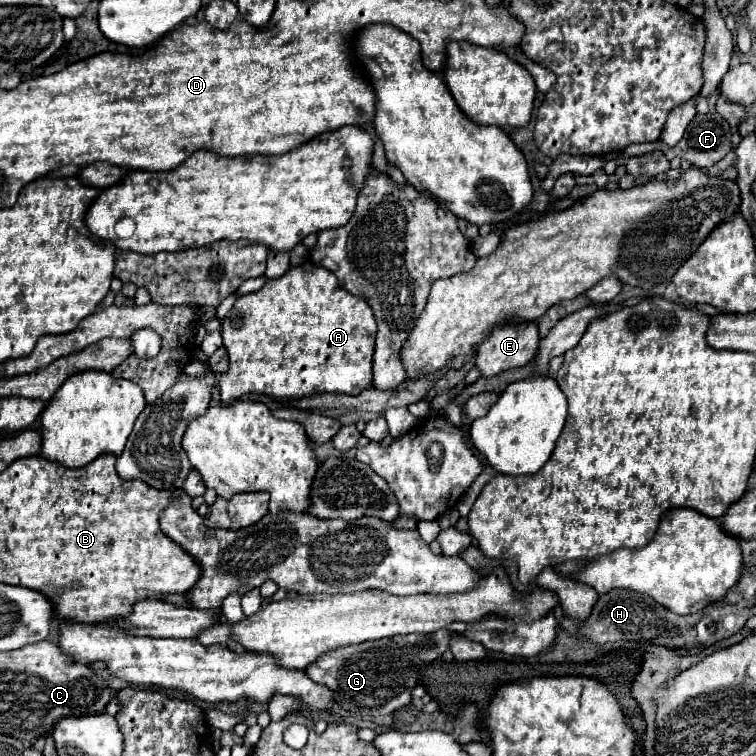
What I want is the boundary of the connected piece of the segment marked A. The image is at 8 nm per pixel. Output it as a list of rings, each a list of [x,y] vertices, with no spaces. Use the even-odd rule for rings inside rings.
[[[304,263],[290,267],[282,277],[268,279],[256,293],[242,295],[222,323],[222,339],[228,349],[230,367],[218,373],[218,391],[222,403],[244,395],[268,395],[272,399],[298,399],[314,393],[356,395],[372,385],[376,321],[370,305],[340,287],[338,279],[324,267]]]

